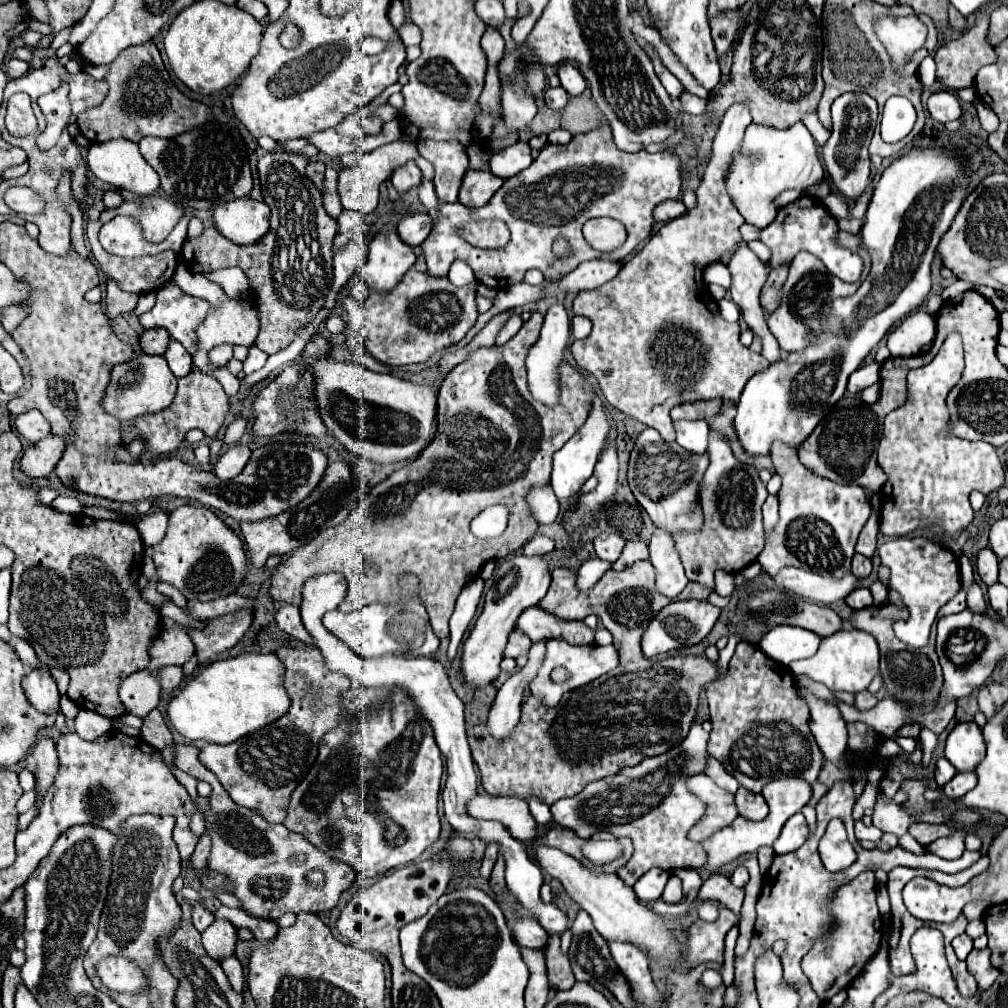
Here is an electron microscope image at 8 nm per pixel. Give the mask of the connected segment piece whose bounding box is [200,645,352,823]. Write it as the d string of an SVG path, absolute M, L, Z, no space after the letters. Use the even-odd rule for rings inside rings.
M312 645L280 647L276 655L286 669L284 687L290 697L290 709L286 715L234 743L208 743L200 749L202 765L218 777L230 799L242 807L260 811L260 815L270 823L282 823L290 793L316 761L320 739L344 719L342 693L352 687L348 677L338 677L338 673L328 673L324 669L324 657ZM304 677L310 677L310 685L316 691L314 699L302 695L306 687Z

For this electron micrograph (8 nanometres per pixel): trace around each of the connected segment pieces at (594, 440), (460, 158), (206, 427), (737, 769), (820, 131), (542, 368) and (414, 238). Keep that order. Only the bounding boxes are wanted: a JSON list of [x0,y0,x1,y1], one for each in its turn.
[[550,395,610,511],[416,139,468,201],[134,367,228,455],[706,641,824,793],[802,113,830,147],[526,301,570,405],[398,211,432,247]]

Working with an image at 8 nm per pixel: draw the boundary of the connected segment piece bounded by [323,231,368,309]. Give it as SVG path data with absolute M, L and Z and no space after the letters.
M358 231L350 237L348 245L338 255L334 255L334 283L323 308L332 309L335 306L338 293L342 291L346 281L356 273L356 269L364 265L366 257L368 257L368 239L364 237L364 233Z

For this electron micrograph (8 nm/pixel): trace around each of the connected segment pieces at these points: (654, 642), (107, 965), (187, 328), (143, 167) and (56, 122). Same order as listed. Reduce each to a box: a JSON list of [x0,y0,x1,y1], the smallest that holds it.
[[642,601,720,657],[96,955,150,995],[140,281,208,355],[88,139,160,197],[38,87,70,151]]

